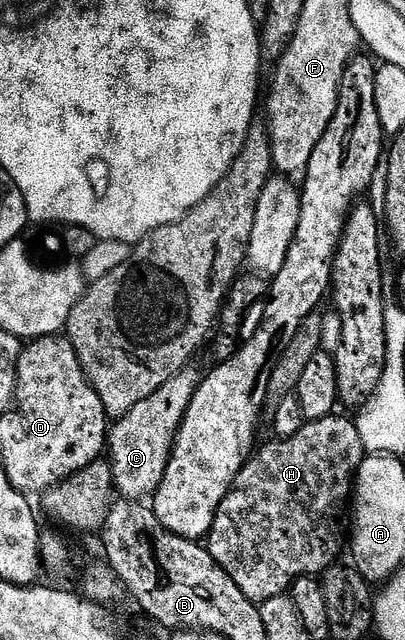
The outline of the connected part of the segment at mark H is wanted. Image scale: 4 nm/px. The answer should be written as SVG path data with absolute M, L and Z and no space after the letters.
M331 416L321 418L315 422L306 422L295 432L291 438L286 438L282 443L270 442L262 451L259 449L246 462L238 478L234 482L233 489L230 489L225 500L220 504L218 514L215 516L214 526L208 535L208 549L210 555L216 560L216 564L224 571L229 578L244 592L244 596L254 599L255 603L261 604L267 598L276 598L285 595L289 591L295 578L321 575L322 571L329 566L335 565L339 561L338 553L342 550L342 510L341 506L347 505L348 499L352 494L352 483L354 475L364 457L364 447L358 435L357 425L346 418Z

